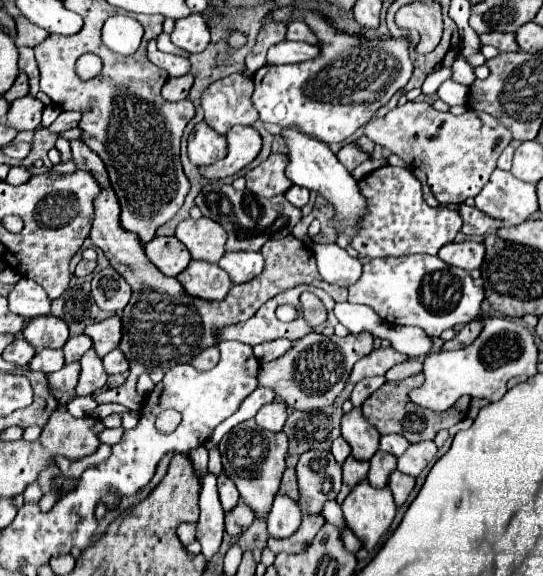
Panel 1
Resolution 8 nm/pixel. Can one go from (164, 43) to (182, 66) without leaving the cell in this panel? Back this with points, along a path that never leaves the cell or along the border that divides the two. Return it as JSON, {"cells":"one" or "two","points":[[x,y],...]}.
{"cells":"two","points":[[156,39],[157,47],[160,49],[160,52],[165,52],[166,54],[177,54],[177,56],[184,56],[185,58],[189,58]]}

